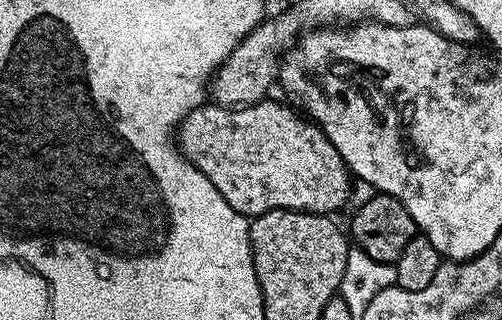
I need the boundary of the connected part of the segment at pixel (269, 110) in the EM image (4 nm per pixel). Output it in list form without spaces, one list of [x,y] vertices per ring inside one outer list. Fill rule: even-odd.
[[[269,101],[236,107],[204,104],[193,108],[177,127],[180,154],[209,176],[213,188],[225,196],[238,214],[258,216],[270,210],[304,210],[306,214],[334,215],[334,210],[341,209],[353,194],[353,175],[345,160],[341,160],[320,126],[300,116],[290,105]]]

